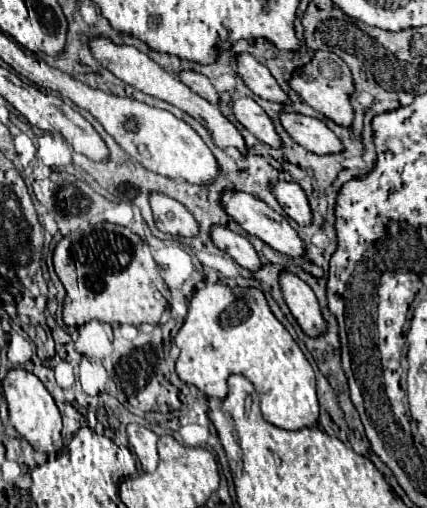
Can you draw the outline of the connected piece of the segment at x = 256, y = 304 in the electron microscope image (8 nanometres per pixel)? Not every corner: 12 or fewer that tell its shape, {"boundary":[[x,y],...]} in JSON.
{"boundary":[[199,290],[177,374],[225,398],[255,386],[267,422],[317,426],[315,372],[261,290]]}

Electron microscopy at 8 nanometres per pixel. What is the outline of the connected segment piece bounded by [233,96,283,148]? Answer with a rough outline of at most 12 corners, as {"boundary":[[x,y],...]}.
{"boundary":[[249,96],[233,102],[237,120],[261,142],[281,148],[283,142]]}

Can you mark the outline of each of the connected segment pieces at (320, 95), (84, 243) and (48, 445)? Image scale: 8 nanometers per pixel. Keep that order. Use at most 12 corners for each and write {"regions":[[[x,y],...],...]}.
{"regions":[[[317,50],[289,80],[319,114],[349,128],[355,90],[347,64]],[[103,222],[57,242],[63,322],[159,324],[147,242]],[[23,368],[3,378],[11,426],[35,450],[61,450],[53,396]]]}

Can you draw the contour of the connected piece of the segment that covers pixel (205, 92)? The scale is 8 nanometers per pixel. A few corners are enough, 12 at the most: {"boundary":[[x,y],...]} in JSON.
{"boundary":[[179,72],[179,80],[195,94],[219,104],[221,96],[205,78],[197,72]]}

